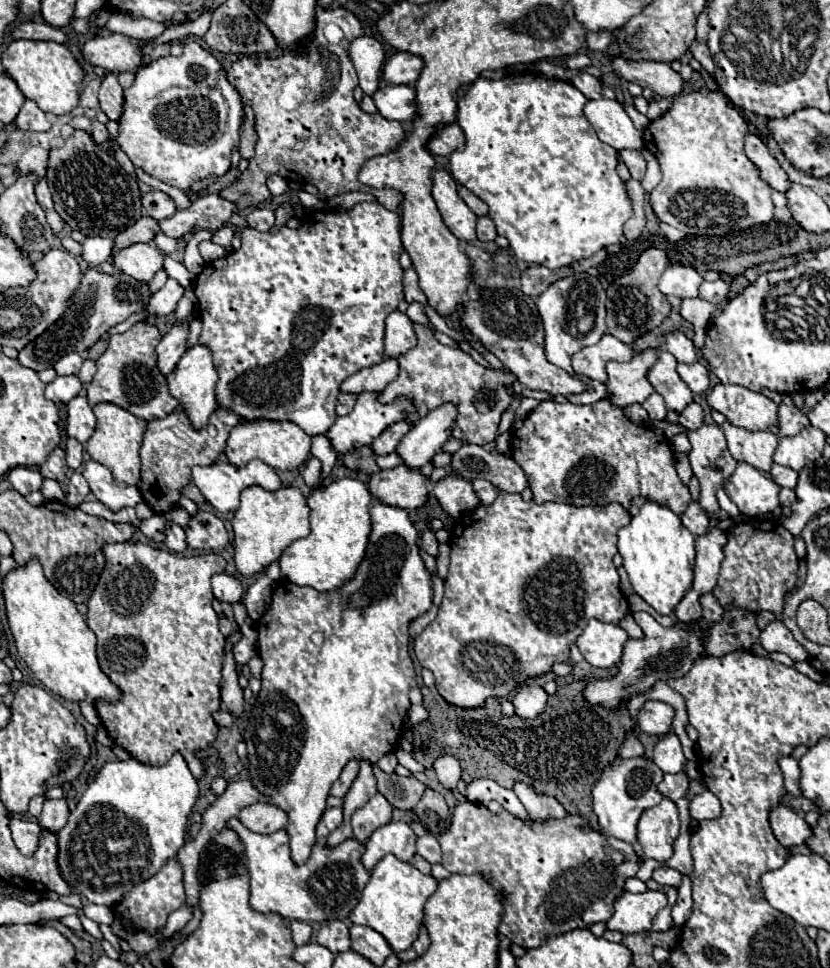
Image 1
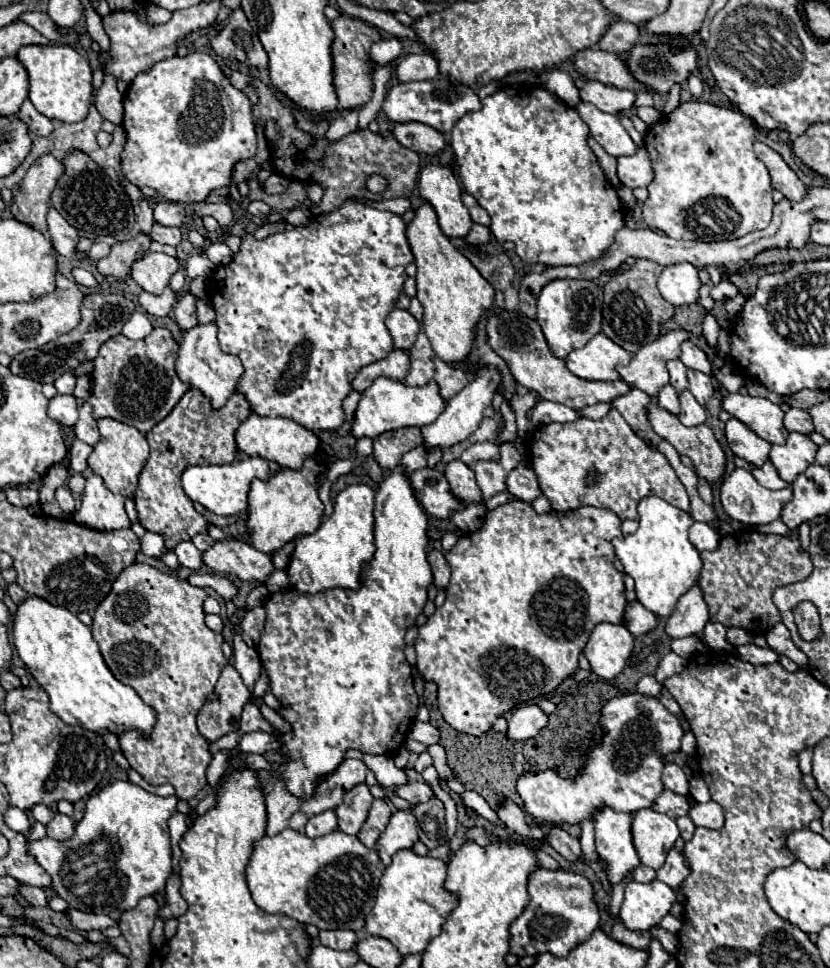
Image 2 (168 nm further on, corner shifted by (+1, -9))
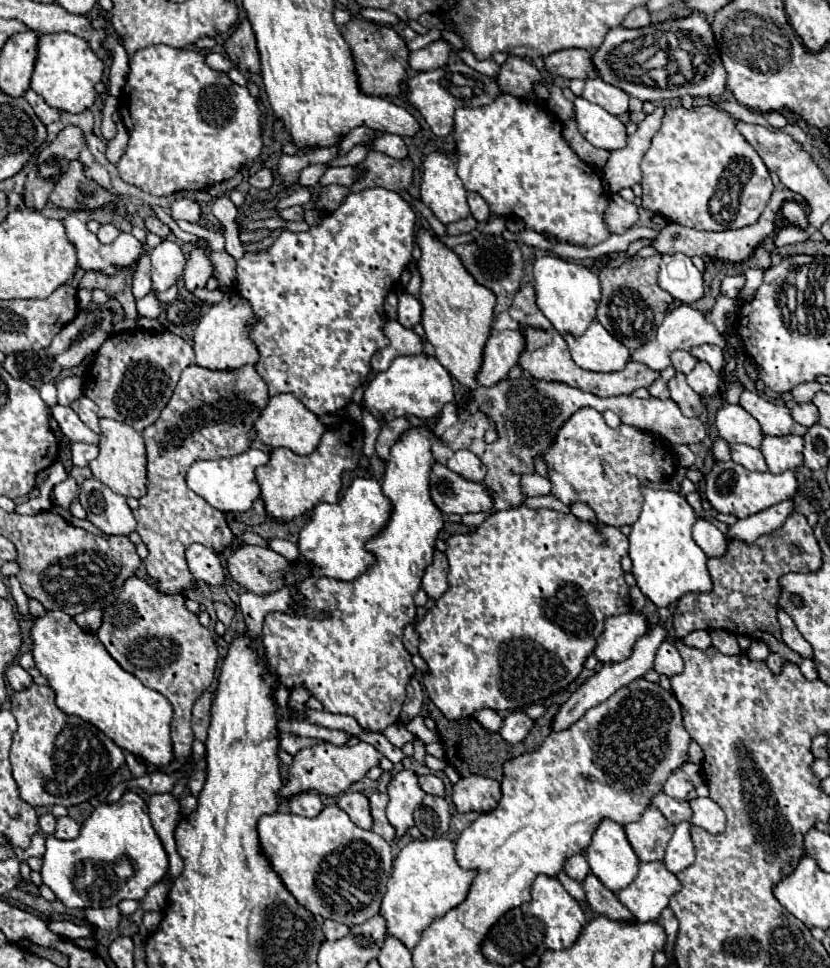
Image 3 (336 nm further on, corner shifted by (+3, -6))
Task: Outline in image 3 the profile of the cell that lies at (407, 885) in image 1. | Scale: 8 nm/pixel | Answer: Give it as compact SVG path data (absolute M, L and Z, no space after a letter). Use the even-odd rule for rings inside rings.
M440 836L430 840L412 840L396 854L394 872L388 880L388 892L382 898L380 912L388 920L390 934L410 950L434 920L462 904L468 896L476 870L462 868L456 860L454 848L456 844L450 838Z

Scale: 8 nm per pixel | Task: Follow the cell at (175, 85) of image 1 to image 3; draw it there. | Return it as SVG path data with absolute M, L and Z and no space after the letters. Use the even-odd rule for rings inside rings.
M148 46L148 48L142 48L138 50L132 58L130 58L130 72L126 76L126 84L118 96L118 112L128 128L128 134L130 134L130 140L128 140L128 146L126 146L126 154L122 154L120 162L116 164L118 168L118 174L120 178L126 182L126 184L132 184L136 188L140 188L142 192L148 192L148 194L154 194L154 196L170 196L174 192L180 192L180 190L206 190L218 182L224 182L228 178L232 178L244 164L250 164L254 162L258 156L260 156L260 150L262 150L262 124L260 124L260 108L258 108L258 102L256 98L250 96L248 88L246 86L238 86L234 84L226 72L216 72L212 68L206 66L204 62L204 54L202 52L196 52L196 50L182 50L182 48L172 48L172 46Z

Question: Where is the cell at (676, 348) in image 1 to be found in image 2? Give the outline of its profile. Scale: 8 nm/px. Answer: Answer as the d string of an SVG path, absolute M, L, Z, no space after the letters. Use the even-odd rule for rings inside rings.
M684 341L684 343L680 345L680 349L682 349L680 361L682 361L686 367L690 367L690 369L694 369L694 371L700 371L700 373L706 373L706 375L712 373L712 367L710 367L710 361L708 361L706 353L704 353L702 349L698 349L692 341Z

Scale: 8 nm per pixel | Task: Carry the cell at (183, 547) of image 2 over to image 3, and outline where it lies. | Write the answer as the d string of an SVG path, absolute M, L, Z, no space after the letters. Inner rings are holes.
M192 544L186 550L186 560L188 560L188 568L196 580L206 582L208 586L224 584L226 576L224 576L222 558L216 552L212 552L210 548L206 548L202 544Z

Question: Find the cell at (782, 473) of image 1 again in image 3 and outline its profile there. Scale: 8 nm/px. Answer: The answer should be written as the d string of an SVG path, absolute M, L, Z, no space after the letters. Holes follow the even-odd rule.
M730 444L730 454L732 454L732 460L742 464L746 470L754 470L754 472L768 470L764 456L758 448L752 448L748 444Z

